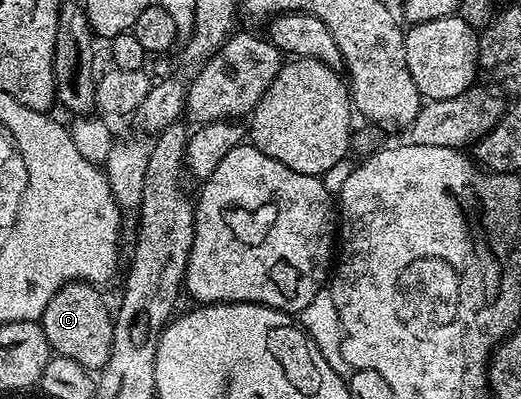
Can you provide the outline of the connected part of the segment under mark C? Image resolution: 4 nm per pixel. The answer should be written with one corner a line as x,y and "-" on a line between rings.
68,283
54,297
38,321
46,333
49,348
56,355
66,357
87,371
96,373
106,365
112,344
113,312
108,311
108,303
99,295
97,288
90,283

